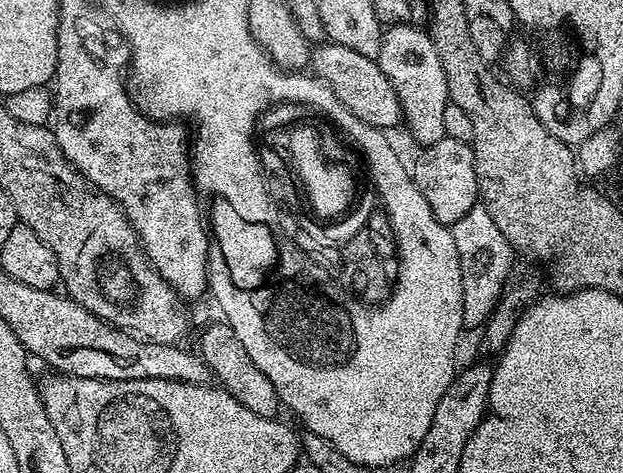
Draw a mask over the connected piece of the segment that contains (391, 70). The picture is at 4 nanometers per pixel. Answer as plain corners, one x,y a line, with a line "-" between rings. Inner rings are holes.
394,24
389,27
388,38
394,42
402,42
402,50
394,50
390,55
385,55
386,62
381,63
382,70
388,77
390,83
396,88
398,99
402,105
402,113
404,115
405,125
410,125
410,134
416,141
422,142
423,147
430,146
433,142
440,141
441,138
447,137
446,119
448,111
446,106
451,105
450,89
448,88
448,80
444,76
444,64
440,52
436,48
436,44
431,39
429,33
425,29
422,30
418,26
410,26
411,24

